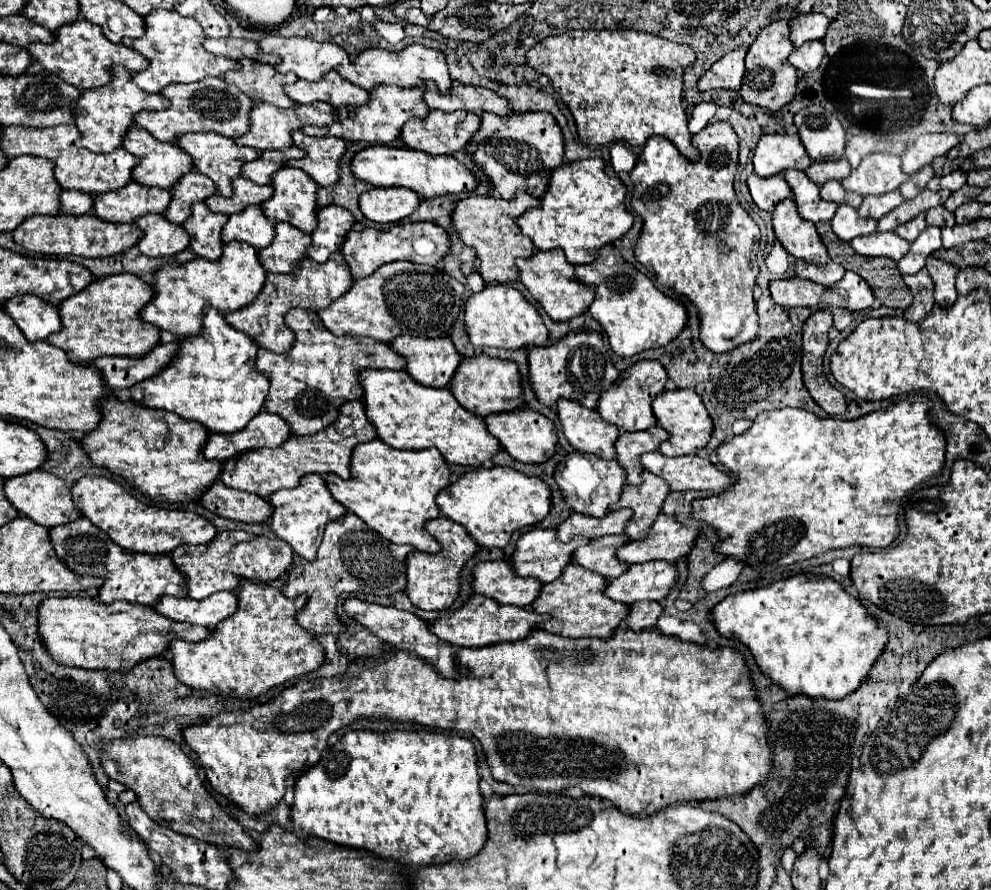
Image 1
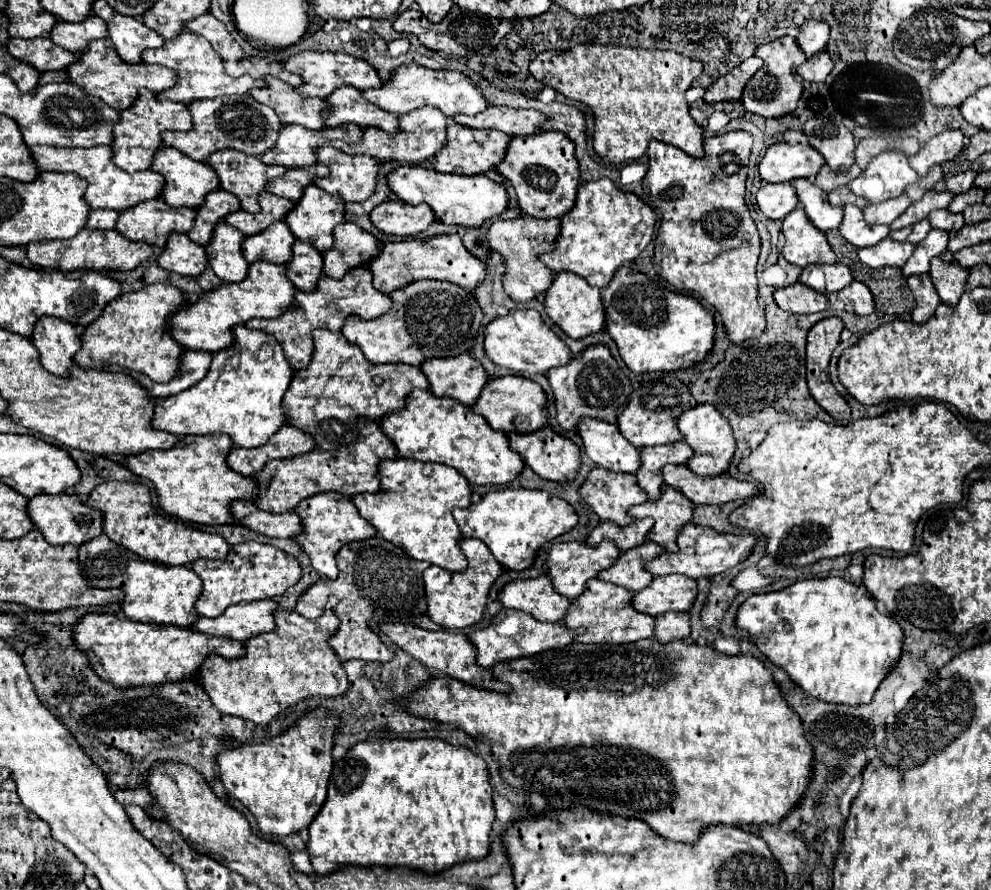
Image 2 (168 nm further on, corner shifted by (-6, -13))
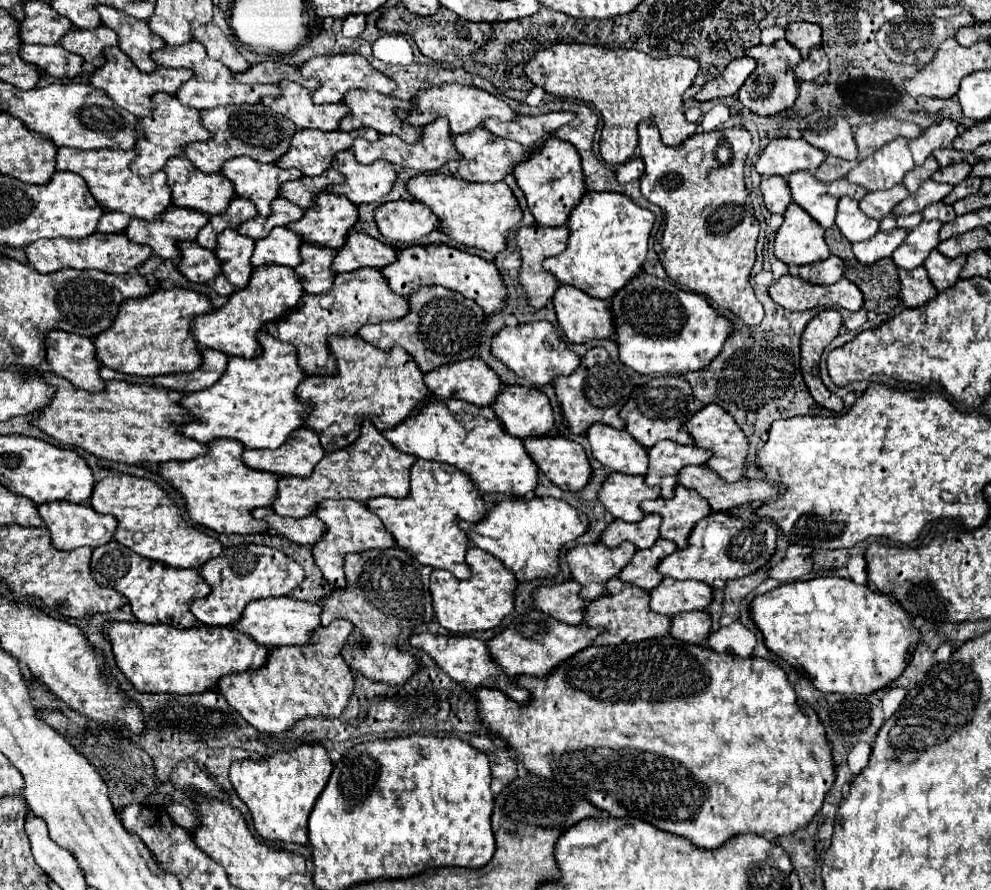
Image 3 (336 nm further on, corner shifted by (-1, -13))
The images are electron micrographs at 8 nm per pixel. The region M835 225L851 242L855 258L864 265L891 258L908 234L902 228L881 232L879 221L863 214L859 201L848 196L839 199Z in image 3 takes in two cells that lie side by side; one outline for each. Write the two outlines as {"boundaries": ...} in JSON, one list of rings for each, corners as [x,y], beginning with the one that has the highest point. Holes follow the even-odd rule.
{"boundaries":[[[[848,196],[839,199],[835,225],[851,244],[870,240],[880,231],[879,221],[863,214],[859,201]]],[[[895,228],[887,232],[878,231],[870,240],[851,244],[852,252],[860,264],[871,265],[878,260],[891,258],[894,251],[904,242],[907,230]]]]}

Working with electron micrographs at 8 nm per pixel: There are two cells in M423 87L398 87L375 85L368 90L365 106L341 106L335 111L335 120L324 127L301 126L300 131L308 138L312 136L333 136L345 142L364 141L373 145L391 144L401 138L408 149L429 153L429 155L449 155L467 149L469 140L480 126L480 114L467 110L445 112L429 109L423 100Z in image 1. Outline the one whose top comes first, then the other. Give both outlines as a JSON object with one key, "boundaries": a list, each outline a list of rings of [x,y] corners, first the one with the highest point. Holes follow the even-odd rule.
{"boundaries":[[[[375,85],[368,90],[368,100],[365,106],[341,106],[335,111],[335,120],[331,125],[324,127],[301,126],[300,131],[308,138],[312,136],[333,136],[345,140],[345,142],[364,141],[373,145],[391,144],[400,137],[403,124],[409,119],[425,118],[429,108],[423,100],[423,87],[398,87],[393,85]]],[[[431,109],[425,118],[409,119],[401,128],[400,138],[408,149],[429,153],[429,155],[449,155],[467,149],[469,140],[480,126],[480,114],[467,110],[445,112]]]]}

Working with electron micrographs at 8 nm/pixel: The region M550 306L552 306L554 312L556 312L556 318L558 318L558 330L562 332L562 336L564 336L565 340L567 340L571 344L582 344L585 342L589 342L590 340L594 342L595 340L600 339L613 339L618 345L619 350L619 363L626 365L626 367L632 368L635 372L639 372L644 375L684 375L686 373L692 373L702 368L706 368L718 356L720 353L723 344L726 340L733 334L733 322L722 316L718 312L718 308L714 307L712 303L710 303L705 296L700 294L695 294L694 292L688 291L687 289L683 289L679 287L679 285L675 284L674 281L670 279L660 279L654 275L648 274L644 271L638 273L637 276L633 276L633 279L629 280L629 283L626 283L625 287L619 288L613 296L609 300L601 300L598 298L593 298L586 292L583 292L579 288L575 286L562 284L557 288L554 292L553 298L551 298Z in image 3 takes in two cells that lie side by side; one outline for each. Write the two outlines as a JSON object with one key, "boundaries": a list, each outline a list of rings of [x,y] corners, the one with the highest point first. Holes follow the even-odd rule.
{"boundaries":[[[[644,271],[633,276],[625,287],[609,299],[615,326],[619,363],[644,375],[684,375],[706,368],[718,356],[723,344],[733,334],[733,322],[722,316],[705,296],[679,287],[670,279],[660,279]]],[[[560,283],[553,298],[551,298],[550,306],[556,312],[558,330],[571,344],[582,344],[590,340],[594,342],[595,340],[600,341],[600,339],[613,339],[613,335],[615,335],[609,300],[593,298],[575,286]]]]}

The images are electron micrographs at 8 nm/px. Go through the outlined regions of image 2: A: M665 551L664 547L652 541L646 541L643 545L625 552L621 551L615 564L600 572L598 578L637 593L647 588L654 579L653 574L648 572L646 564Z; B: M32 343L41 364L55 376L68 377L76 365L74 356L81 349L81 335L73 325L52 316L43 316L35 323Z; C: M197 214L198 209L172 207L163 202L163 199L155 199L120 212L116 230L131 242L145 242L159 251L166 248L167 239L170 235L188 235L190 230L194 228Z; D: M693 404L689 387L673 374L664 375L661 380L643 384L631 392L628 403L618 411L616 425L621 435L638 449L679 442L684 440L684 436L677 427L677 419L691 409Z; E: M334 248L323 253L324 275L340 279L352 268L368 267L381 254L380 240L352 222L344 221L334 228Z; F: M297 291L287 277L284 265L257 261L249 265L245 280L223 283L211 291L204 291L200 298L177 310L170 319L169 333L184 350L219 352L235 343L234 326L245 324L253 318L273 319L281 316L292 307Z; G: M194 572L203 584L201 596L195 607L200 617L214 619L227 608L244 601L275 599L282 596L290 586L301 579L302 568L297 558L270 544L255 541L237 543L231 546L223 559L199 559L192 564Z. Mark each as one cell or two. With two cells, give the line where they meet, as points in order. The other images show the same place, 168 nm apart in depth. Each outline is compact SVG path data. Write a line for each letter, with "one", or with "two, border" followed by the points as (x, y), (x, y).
A: one
B: one
C: one
D: one
E: one
F: one
G: one

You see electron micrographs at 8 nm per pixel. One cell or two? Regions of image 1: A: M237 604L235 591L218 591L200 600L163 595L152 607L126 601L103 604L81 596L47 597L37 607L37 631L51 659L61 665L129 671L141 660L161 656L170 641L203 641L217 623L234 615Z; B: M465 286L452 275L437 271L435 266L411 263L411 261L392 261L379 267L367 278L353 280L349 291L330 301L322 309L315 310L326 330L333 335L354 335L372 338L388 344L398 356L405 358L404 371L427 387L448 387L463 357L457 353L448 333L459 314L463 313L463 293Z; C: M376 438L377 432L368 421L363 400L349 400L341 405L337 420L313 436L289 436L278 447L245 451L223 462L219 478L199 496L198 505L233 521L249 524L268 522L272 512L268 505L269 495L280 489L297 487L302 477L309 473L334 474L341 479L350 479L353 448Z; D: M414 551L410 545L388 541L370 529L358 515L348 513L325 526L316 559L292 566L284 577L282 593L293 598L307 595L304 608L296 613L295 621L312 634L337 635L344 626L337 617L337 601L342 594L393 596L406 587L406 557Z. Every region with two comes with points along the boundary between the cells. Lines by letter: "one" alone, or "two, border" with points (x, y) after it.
A: two, border (151, 607), (175, 621), (188, 621), (192, 624), (206, 626), (211, 630)
B: two, border (447, 337), (413, 337), (404, 334), (396, 336), (387, 343)
C: two, border (218, 479), (226, 486), (253, 492), (267, 500)
D: one

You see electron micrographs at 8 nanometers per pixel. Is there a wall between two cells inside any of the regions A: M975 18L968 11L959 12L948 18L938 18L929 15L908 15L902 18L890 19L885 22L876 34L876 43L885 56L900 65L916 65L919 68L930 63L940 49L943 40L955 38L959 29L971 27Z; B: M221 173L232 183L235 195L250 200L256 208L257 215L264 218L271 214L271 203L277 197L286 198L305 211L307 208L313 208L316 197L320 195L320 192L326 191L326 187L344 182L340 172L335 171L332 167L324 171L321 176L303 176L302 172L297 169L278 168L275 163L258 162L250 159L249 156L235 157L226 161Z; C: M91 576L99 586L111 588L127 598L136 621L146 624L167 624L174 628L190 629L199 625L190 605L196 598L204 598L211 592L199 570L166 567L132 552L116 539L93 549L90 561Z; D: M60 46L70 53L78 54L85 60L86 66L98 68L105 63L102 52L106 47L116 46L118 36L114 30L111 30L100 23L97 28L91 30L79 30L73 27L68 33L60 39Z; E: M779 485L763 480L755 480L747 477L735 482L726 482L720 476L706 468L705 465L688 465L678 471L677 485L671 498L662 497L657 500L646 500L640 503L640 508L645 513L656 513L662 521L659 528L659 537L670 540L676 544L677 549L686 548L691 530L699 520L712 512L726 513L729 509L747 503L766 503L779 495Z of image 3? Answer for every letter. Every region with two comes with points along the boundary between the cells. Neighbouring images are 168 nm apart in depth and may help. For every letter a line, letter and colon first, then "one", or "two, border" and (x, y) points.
A: one
B: two, border (302, 175), (297, 179), (285, 181), (279, 187), (279, 196)
C: one
D: one
E: two, border (677, 484), (683, 484), (689, 489), (694, 490), (712, 511)

